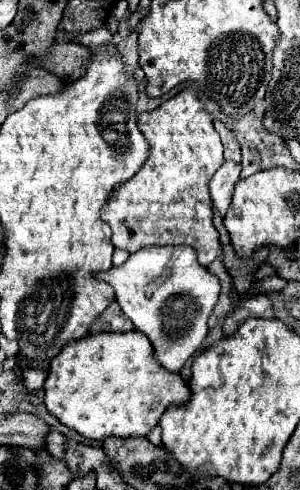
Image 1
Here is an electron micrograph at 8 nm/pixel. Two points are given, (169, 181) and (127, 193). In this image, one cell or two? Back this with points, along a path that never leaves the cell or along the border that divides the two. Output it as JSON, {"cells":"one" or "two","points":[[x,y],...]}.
{"cells":"one","points":[[164,197]]}

